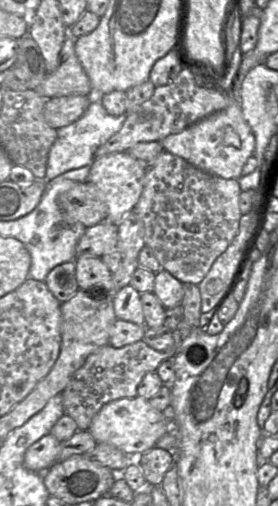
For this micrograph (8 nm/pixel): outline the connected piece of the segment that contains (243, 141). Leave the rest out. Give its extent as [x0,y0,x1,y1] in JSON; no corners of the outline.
[160,97,255,179]

